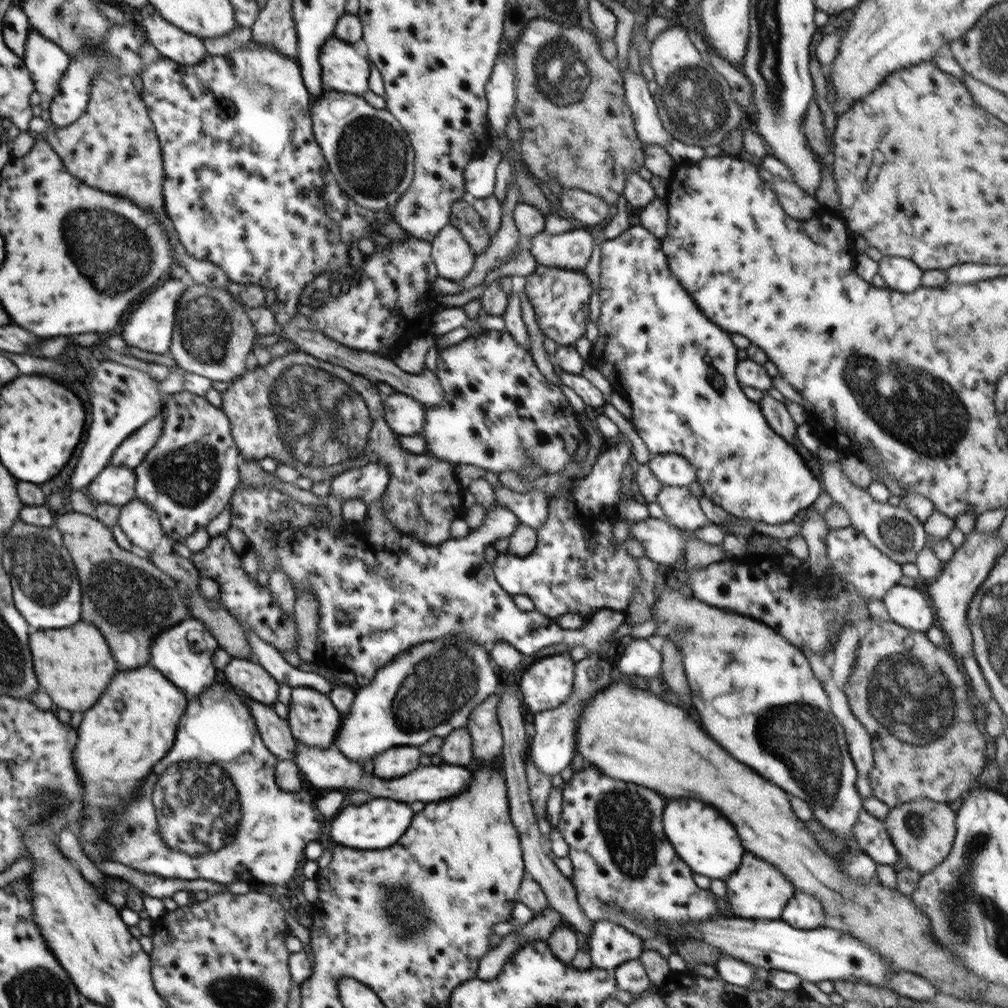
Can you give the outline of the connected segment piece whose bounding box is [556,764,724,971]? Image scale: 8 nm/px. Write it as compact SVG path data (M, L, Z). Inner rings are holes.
M586 764L564 783L562 813L556 827L569 847L574 878L571 884L586 916L595 923L591 934L590 960L592 967L610 971L630 960L639 959L643 941L653 938L656 922L675 925L688 921L703 921L724 917L716 909L717 898L710 890L700 890L693 880L693 872L668 842L662 830L664 798L644 786L614 780L597 766Z

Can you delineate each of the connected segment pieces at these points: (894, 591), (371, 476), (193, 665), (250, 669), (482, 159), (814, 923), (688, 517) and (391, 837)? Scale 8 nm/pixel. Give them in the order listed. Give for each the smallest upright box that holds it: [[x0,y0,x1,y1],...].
[[882,585,934,633],[329,462,390,505],[150,618,219,697],[223,658,279,705],[465,147,501,199],[781,892,825,930],[655,485,710,532],[328,798,412,850]]

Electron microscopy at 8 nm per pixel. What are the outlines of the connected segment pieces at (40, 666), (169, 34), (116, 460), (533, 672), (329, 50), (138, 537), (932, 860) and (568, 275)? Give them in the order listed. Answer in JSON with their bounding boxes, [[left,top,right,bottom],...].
[[30,622,116,713],[137,3,209,65],[112,406,165,469],[520,652,575,714],[318,37,370,97],[117,499,165,555],[882,798,957,875],[524,264,593,346]]

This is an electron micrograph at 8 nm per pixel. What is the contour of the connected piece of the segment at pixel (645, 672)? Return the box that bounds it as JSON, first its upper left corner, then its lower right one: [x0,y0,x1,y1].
[615,639,662,679]

